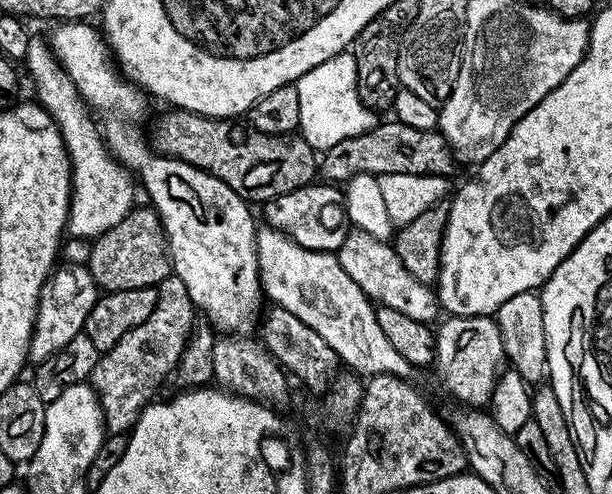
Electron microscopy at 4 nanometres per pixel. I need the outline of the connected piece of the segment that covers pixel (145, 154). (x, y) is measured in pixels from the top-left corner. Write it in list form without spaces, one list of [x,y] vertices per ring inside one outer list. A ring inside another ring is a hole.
[[[84,20],[59,23],[50,35],[52,53],[77,85],[112,157],[125,170],[135,172],[139,185],[140,182],[144,185],[152,201],[149,202],[151,209],[160,215],[164,235],[168,237],[172,274],[186,284],[193,306],[203,317],[205,314],[204,318],[217,331],[220,329],[232,336],[251,335],[262,318],[255,242],[258,222],[252,219],[253,207],[222,184],[222,180],[177,158],[166,158],[153,151],[145,127],[144,130],[140,127],[149,99],[139,86],[120,73],[101,31],[88,25],[92,24]]]

